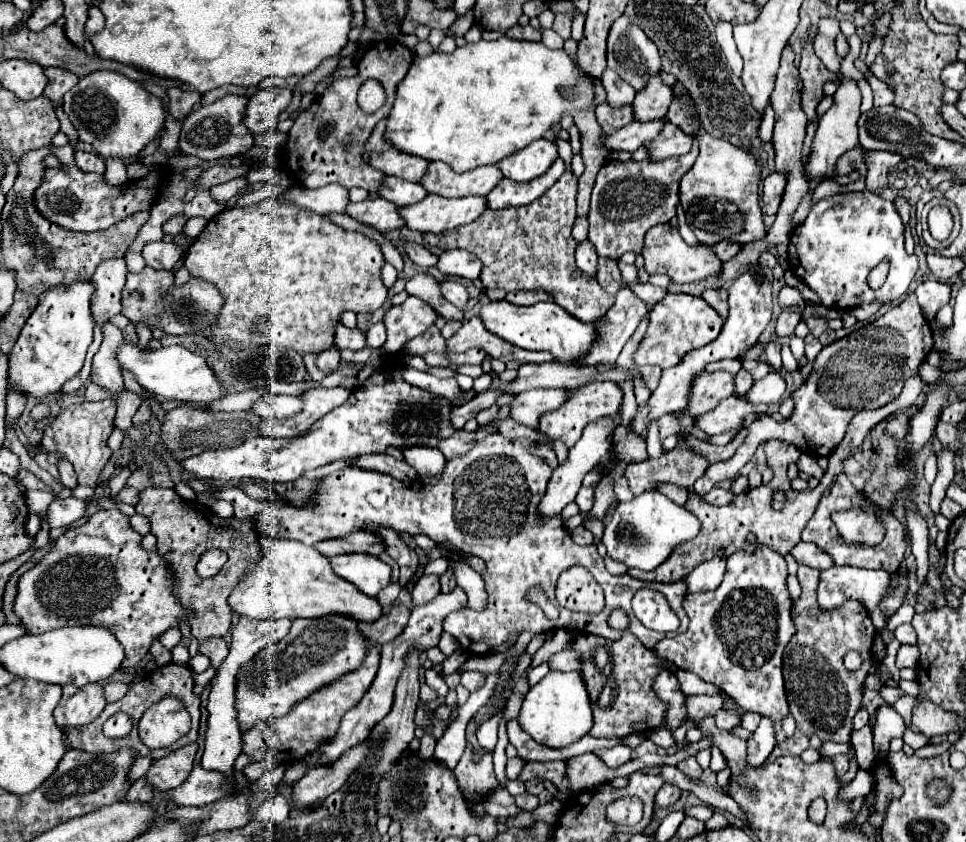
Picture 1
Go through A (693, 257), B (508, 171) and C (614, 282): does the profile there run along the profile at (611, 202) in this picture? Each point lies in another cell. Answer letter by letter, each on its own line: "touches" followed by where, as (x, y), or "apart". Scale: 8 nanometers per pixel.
A: touches (648, 230)
B: apart
C: touches (608, 257)

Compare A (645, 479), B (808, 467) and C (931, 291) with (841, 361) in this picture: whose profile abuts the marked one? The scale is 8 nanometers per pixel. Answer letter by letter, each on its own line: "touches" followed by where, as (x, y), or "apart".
A: touches (699, 477)
B: touches (808, 454)
C: touches (920, 305)

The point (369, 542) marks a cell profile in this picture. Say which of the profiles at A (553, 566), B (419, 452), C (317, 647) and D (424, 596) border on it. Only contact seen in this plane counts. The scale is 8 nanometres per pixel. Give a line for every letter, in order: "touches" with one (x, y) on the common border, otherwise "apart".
A: touches (346, 536)
B: apart
C: apart
D: apart

